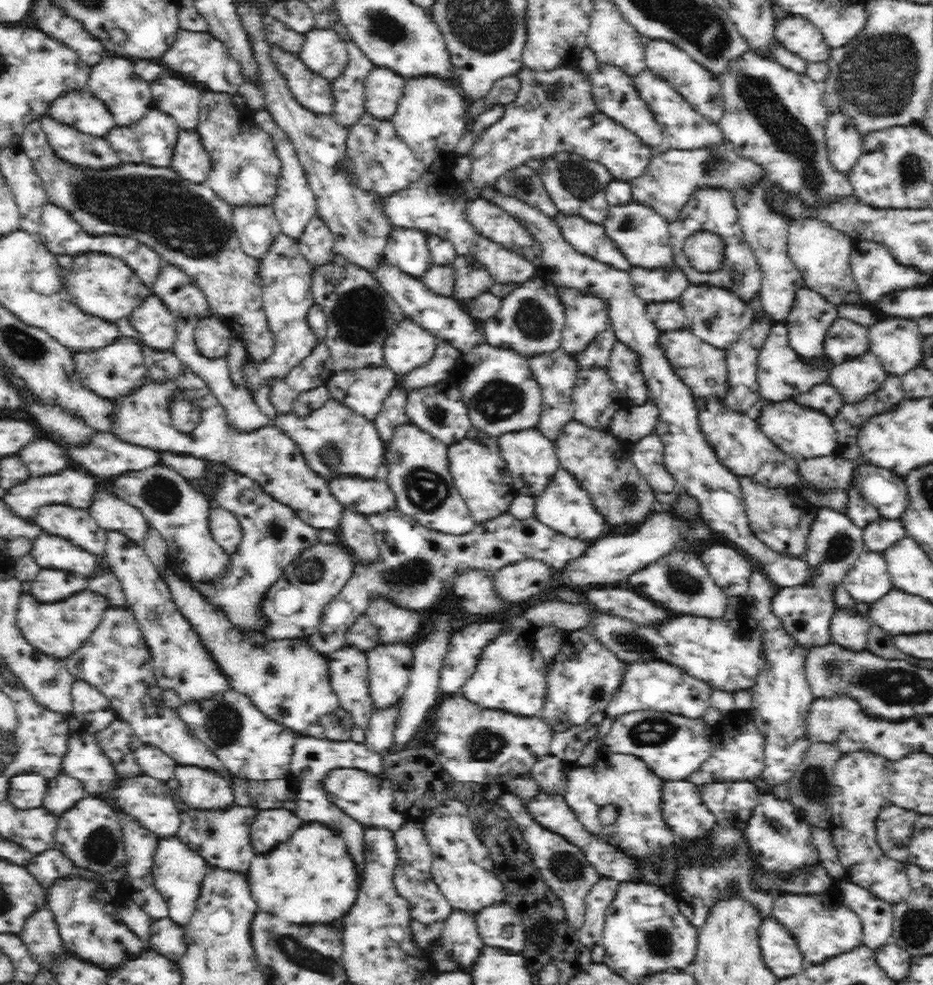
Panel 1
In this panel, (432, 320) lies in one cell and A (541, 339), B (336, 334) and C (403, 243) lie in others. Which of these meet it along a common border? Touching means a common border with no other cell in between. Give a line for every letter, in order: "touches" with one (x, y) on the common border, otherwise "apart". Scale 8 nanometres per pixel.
A: touches (483, 335)
B: touches (390, 295)
C: touches (401, 270)

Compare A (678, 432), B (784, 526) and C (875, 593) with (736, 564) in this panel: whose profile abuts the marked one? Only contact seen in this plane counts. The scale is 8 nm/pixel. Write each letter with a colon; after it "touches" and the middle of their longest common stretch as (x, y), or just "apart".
A: touches (733, 546)
B: apart
C: apart

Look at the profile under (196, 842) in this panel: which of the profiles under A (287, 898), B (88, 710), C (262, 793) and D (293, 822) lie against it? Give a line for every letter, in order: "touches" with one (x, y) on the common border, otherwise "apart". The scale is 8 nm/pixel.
A: touches (249, 863)
B: apart
C: touches (249, 805)
D: touches (249, 832)

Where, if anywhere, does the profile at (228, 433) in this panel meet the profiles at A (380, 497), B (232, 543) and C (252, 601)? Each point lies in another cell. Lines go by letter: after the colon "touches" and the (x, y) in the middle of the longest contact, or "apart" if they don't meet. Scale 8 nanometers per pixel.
A: touches (334, 495)
B: apart
C: touches (276, 498)

